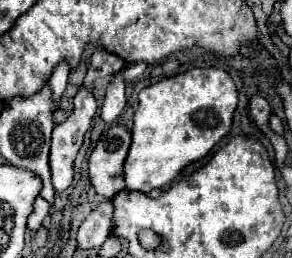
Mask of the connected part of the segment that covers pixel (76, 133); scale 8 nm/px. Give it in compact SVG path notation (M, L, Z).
M80 88L74 96L74 112L72 116L56 124L52 130L52 144L50 144L50 170L52 170L52 184L54 188L66 190L72 184L74 172L72 162L82 146L84 132L88 130L94 114L96 114L96 100L92 90Z

